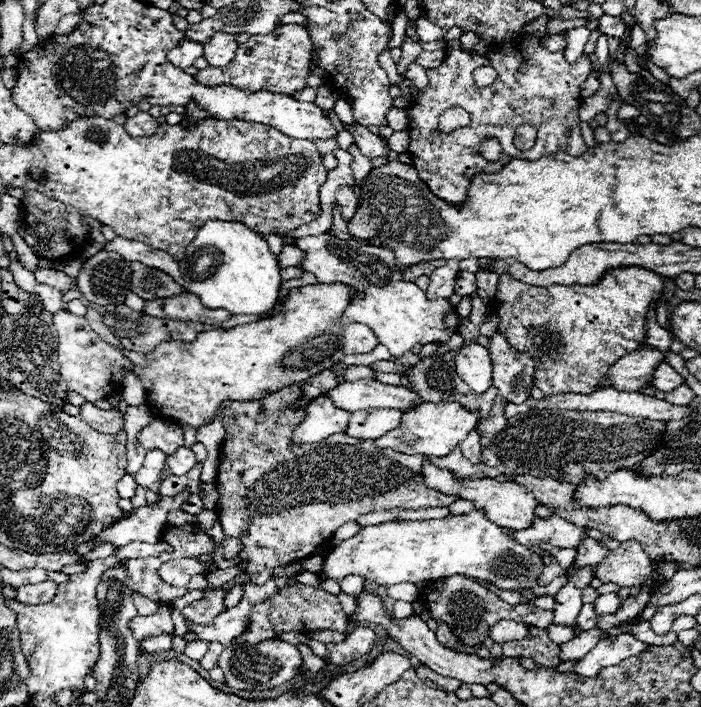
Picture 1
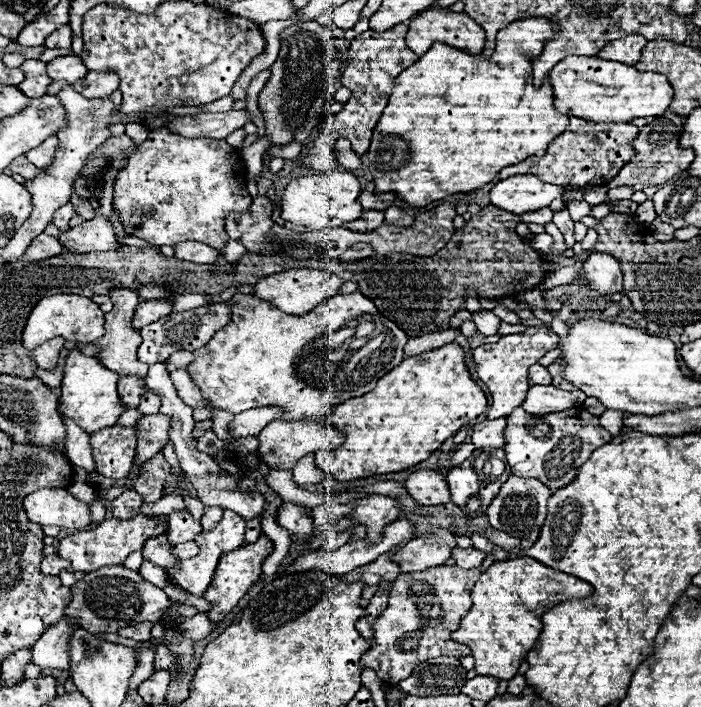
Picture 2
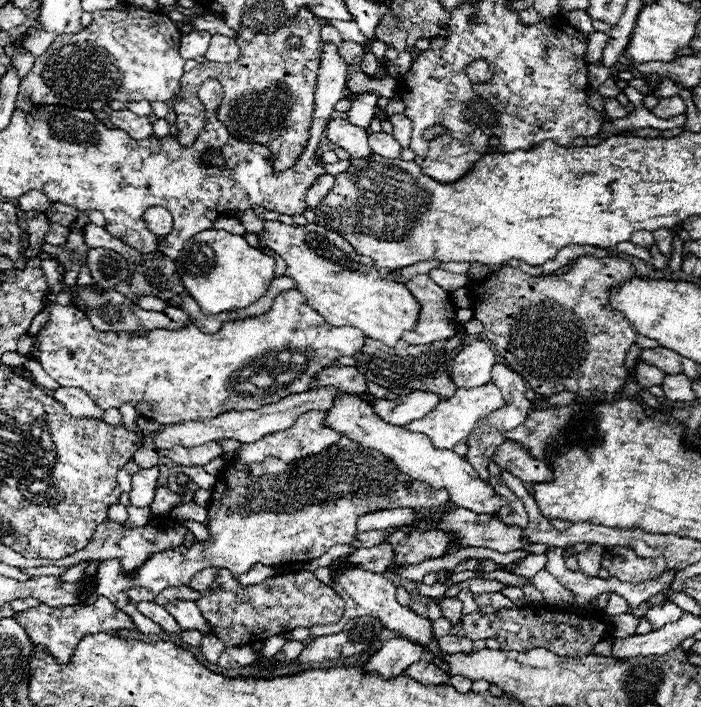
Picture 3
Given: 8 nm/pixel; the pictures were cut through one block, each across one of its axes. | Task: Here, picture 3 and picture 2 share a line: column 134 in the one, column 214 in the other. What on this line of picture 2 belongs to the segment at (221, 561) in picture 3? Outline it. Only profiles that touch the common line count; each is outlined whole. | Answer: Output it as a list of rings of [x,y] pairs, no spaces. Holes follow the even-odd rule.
[[[260,534],[258,542],[254,542],[254,544],[244,544],[244,546],[240,546],[240,548],[232,550],[232,552],[226,552],[226,554],[220,556],[218,568],[216,568],[216,572],[214,572],[214,578],[212,578],[212,582],[210,582],[210,586],[208,586],[206,594],[204,594],[204,598],[214,604],[212,610],[208,612],[210,622],[220,624],[222,618],[238,604],[238,600],[248,592],[248,588],[260,578],[260,574],[262,574],[262,564],[264,564],[266,556],[272,554],[272,550],[274,550],[272,540],[270,540],[266,534]]]

